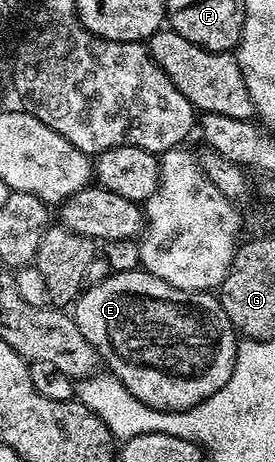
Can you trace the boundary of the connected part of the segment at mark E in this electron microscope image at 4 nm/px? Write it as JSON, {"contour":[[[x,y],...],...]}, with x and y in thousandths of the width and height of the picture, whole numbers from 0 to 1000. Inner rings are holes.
{"contour":[[[524,582],[429,587],[396,593],[371,613],[313,619],[295,636],[280,641],[258,680],[273,697],[287,703],[302,729],[316,729],[316,738],[331,738],[331,747],[349,755],[364,784],[378,792],[382,786],[396,792],[385,794],[393,810],[418,814],[462,844],[491,859],[505,859],[505,868],[520,868],[582,890],[673,890],[684,881],[705,881],[716,872],[735,872],[742,864],[767,859],[767,851],[796,851],[796,842],[811,842],[811,833],[825,833],[825,825],[847,805],[869,727],[851,716],[840,695],[811,669],[800,645],[785,636],[753,630],[636,626],[636,617],[622,617],[607,608],[564,600],[553,591]]]}

